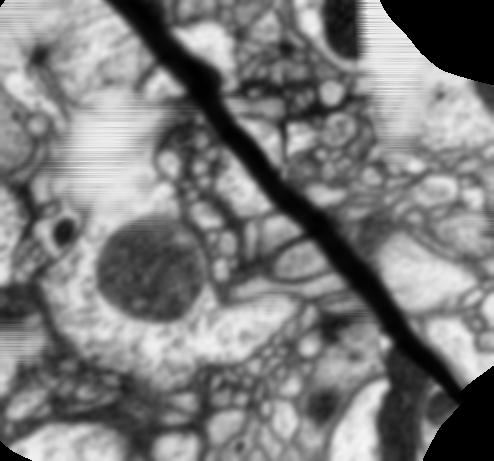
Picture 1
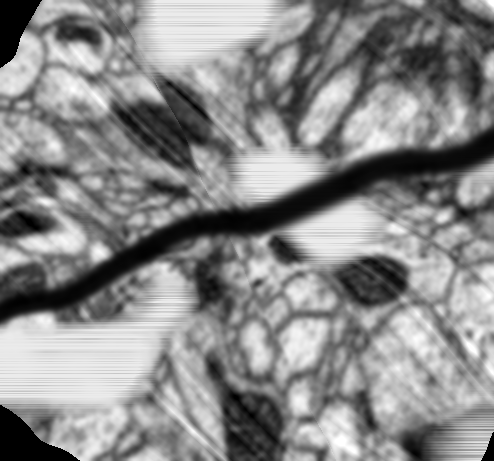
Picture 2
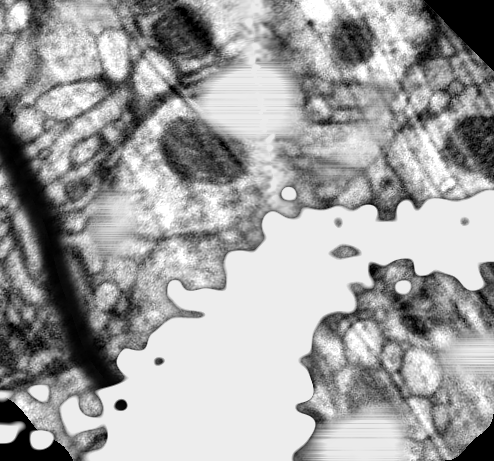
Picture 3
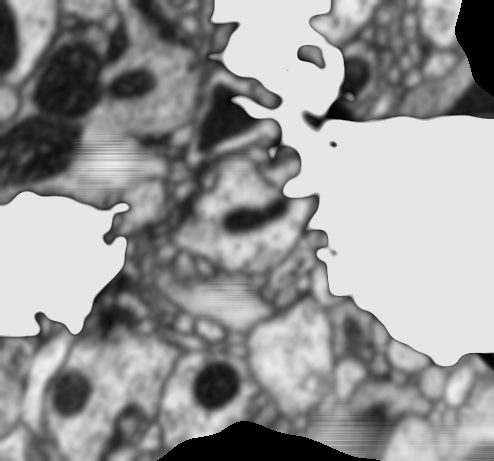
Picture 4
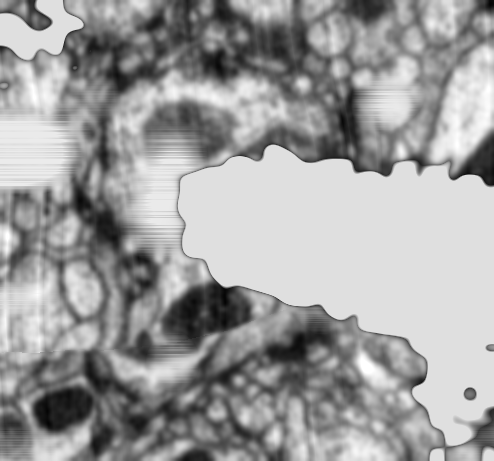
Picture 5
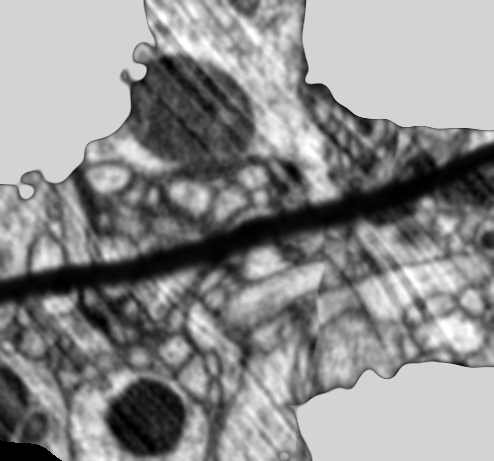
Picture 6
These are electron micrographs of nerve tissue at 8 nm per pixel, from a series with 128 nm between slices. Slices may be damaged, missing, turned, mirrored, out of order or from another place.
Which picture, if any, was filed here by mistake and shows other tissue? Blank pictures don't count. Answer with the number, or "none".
none

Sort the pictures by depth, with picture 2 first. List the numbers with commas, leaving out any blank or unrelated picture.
2, 4, 6, 1, 5, 3

